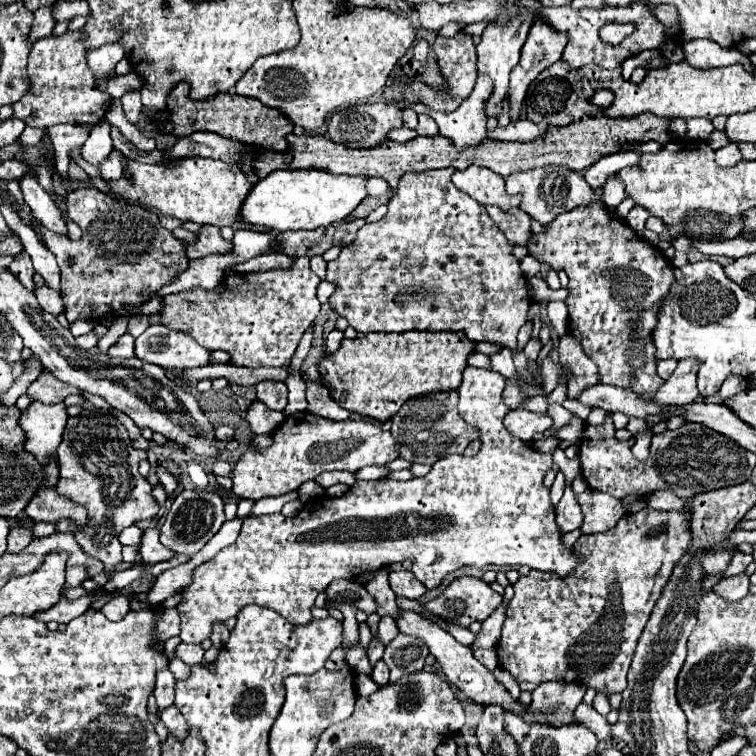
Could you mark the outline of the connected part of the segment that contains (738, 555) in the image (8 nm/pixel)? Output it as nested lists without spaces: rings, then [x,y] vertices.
[[[735,550],[733,558],[731,558],[731,564],[729,564],[729,566],[727,566],[727,570],[725,570],[725,576],[741,574],[741,572],[747,568],[747,564],[749,564],[749,562],[753,562],[753,558],[751,558],[751,556],[745,556],[743,552]]]

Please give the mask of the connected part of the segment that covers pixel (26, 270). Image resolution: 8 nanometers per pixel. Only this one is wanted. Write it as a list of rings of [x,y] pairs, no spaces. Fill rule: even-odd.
[[[25,252],[25,254],[21,254],[11,266],[9,266],[9,270],[21,280],[21,284],[27,288],[27,290],[35,290],[35,282],[33,282],[33,274],[35,274],[35,270],[33,270],[33,264],[31,264],[31,258],[29,258],[29,254]]]

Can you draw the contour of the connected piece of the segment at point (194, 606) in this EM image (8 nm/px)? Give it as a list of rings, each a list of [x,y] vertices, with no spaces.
[[[469,366],[465,372],[463,372],[463,384],[459,388],[459,414],[461,418],[475,426],[479,430],[479,440],[481,440],[481,450],[475,454],[475,456],[463,456],[463,454],[453,454],[453,456],[447,456],[439,462],[435,462],[431,466],[431,472],[421,476],[421,478],[411,478],[407,482],[401,482],[401,480],[371,480],[371,482],[365,482],[365,480],[359,480],[355,482],[347,494],[343,494],[341,498],[331,498],[331,496],[321,496],[321,498],[315,498],[311,500],[313,504],[305,504],[301,508],[301,512],[297,516],[283,516],[283,514],[267,514],[267,516],[247,516],[247,520],[243,522],[243,528],[241,528],[241,534],[237,536],[237,542],[223,548],[215,558],[203,562],[201,566],[197,566],[193,570],[193,582],[189,586],[185,586],[179,596],[183,598],[179,604],[177,604],[177,610],[179,610],[179,616],[181,616],[181,634],[179,638],[183,642],[193,642],[193,644],[201,644],[203,640],[207,640],[211,636],[211,628],[215,622],[225,622],[233,616],[239,614],[239,610],[247,604],[259,604],[259,606],[267,606],[275,612],[279,612],[285,620],[289,620],[291,624],[297,624],[297,626],[303,626],[307,622],[313,620],[311,616],[311,608],[313,608],[313,602],[317,598],[319,592],[323,592],[329,582],[333,582],[335,578],[357,578],[359,574],[371,574],[371,572],[377,572],[381,570],[383,566],[389,566],[393,562],[403,562],[403,560],[411,560],[415,564],[415,576],[419,578],[419,582],[423,582],[427,588],[433,588],[437,586],[449,572],[461,568],[461,566],[475,566],[475,568],[485,568],[489,564],[495,564],[495,566],[505,566],[505,568],[513,568],[513,566],[529,566],[533,570],[541,570],[541,572],[557,572],[559,576],[567,576],[579,562],[581,558],[573,556],[571,550],[567,550],[563,544],[561,544],[561,530],[557,528],[555,524],[555,506],[551,504],[549,500],[549,490],[545,490],[543,486],[543,476],[545,472],[551,468],[551,454],[545,454],[545,452],[539,452],[535,448],[529,448],[523,440],[517,440],[513,438],[505,426],[503,426],[503,418],[505,414],[509,412],[505,402],[503,402],[503,390],[505,390],[505,376],[501,376],[499,372],[493,372],[493,370],[483,370],[483,368],[473,368]]]

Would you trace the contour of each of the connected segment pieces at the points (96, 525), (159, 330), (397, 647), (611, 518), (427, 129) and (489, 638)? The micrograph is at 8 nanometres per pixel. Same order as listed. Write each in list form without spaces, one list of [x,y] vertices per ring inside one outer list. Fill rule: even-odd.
[[[83,410],[79,416],[67,420],[63,440],[57,448],[61,468],[57,490],[59,494],[73,498],[75,504],[85,506],[87,524],[57,526],[57,530],[73,532],[83,552],[101,560],[107,570],[121,562],[121,542],[117,540],[119,532],[139,520],[151,520],[159,512],[151,494],[151,484],[139,474],[139,462],[143,458],[147,458],[147,450],[135,450],[131,446],[127,428],[115,416]],[[125,482],[127,490],[123,494]]]
[[[159,324],[149,326],[135,340],[135,356],[175,372],[211,364],[211,352],[199,346],[189,334]]]
[[[397,634],[397,638],[385,648],[382,657],[390,670],[389,682],[397,682],[397,678],[421,670],[425,666],[427,654],[427,646],[423,646],[423,642],[417,638]]]
[[[589,490],[577,496],[577,502],[581,504],[583,512],[583,526],[579,528],[583,534],[611,530],[625,516],[623,504],[611,494]]]
[[[419,114],[419,126],[417,126],[417,134],[419,136],[435,136],[435,134],[439,134],[437,132],[437,126],[435,126],[435,120],[431,118],[431,116],[421,116]]]
[[[503,600],[503,602],[493,610],[493,614],[483,622],[483,628],[481,628],[481,632],[477,634],[477,640],[475,640],[475,644],[473,644],[473,650],[475,650],[475,648],[493,648],[493,646],[499,642],[501,626],[503,626],[503,620],[505,620],[505,610],[507,610],[507,602]]]

